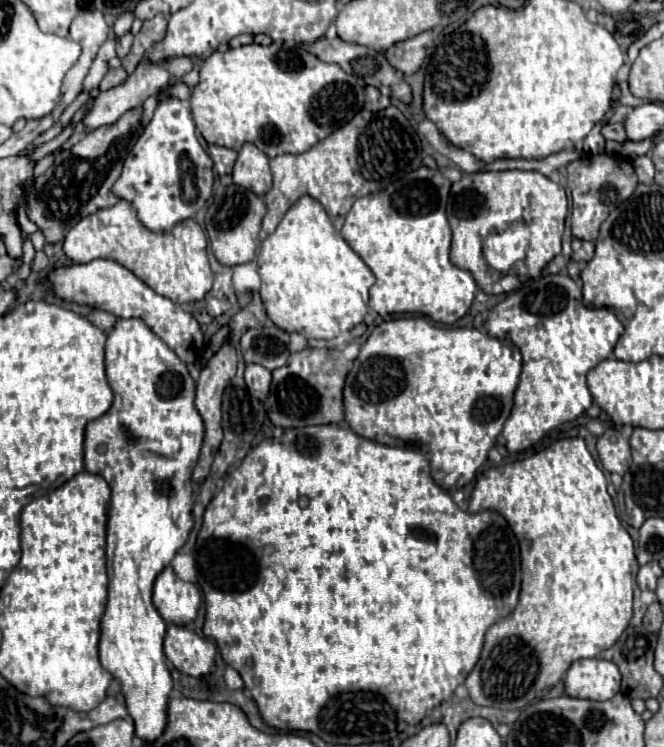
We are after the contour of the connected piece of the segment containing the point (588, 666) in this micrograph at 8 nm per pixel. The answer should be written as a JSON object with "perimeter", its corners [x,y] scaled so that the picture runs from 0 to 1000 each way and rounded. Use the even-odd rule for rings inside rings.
{"perimeter":[[[907,881],[867,884],[852,902],[852,929],[886,937],[919,937],[934,926],[934,897]]]}

